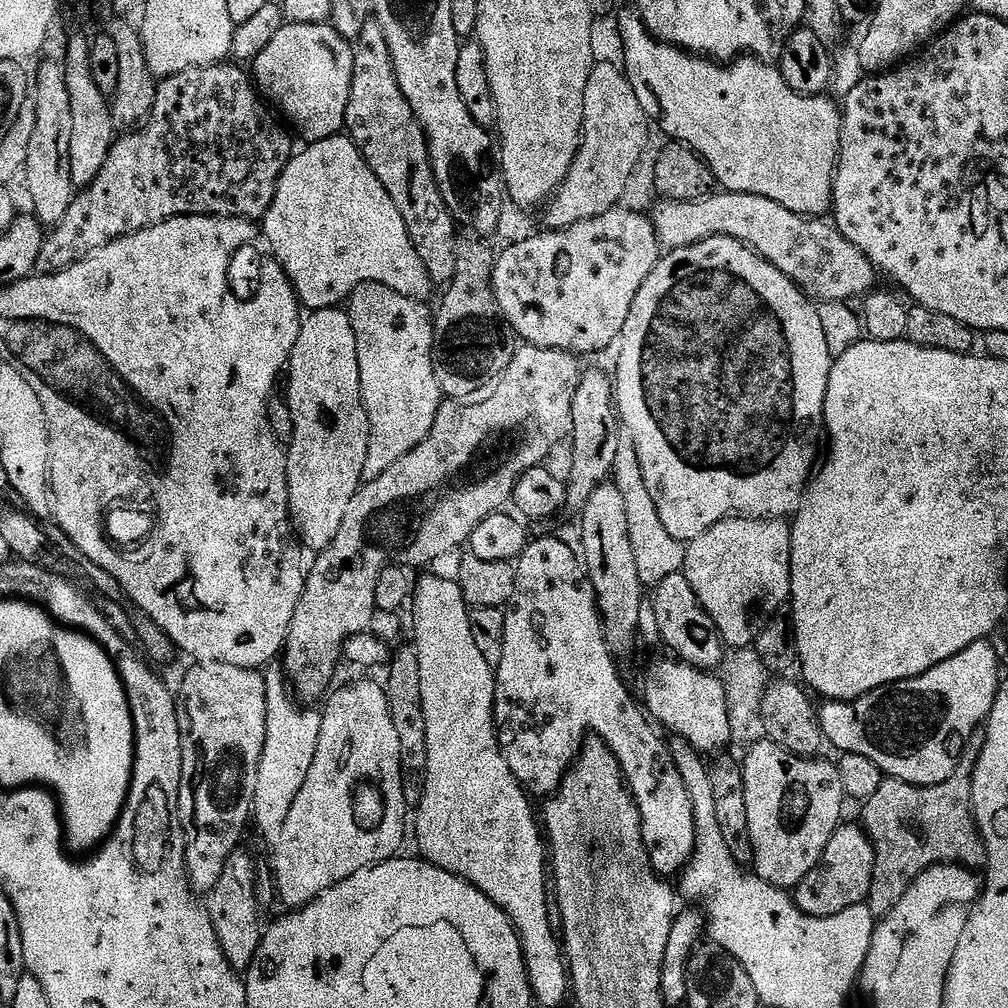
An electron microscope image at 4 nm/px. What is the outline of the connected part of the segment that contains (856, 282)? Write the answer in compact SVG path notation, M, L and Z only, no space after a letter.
M720 190L697 201L664 200L652 213L652 221L661 245L670 250L716 236L741 240L816 302L852 302L855 296L867 297L877 287L876 269L831 223L794 214L770 198Z

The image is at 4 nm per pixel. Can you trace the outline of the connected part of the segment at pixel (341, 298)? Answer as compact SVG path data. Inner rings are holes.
M347 134L331 136L326 140L309 143L307 147L305 152L297 151L291 162L284 168L284 173L280 176L280 181L276 187L274 202L269 206L268 213L262 218L264 236L268 239L269 250L273 252L269 253L274 257L276 263L284 269L293 290L296 291L297 301L308 310L335 308L343 305L359 284L381 284L398 294L409 296L417 302L427 301L427 296L434 288L434 282L426 268L422 266L422 258L418 258L418 254L414 250L414 242L410 242L406 222L402 222L402 214L398 214L398 206L394 206L394 198L390 198L390 194L386 194L386 186L382 186L382 182L378 182L378 174L374 174L374 170L370 170L370 166L364 161L364 156L357 150L356 143L352 141L352 137Z

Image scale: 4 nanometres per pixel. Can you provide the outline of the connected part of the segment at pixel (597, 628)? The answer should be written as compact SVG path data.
M549 534L533 539L515 561L514 567L516 589L504 613L504 657L494 669L494 714L500 738L500 753L506 758L506 766L510 766L514 778L529 797L547 798L560 789L560 783L564 781L568 769L576 763L586 737L591 734L601 740L612 751L614 758L618 758L624 779L628 782L632 797L636 799L652 869L661 878L672 878L668 876L675 877L683 873L696 845L694 806L690 806L690 796L671 756L669 745L665 738L663 740L659 736L661 733L654 727L637 697L635 700L628 693L628 688L612 661L614 653L608 647L608 639L604 637L604 622L600 619L600 609L596 606L596 592L588 580L582 560L575 556L563 539Z

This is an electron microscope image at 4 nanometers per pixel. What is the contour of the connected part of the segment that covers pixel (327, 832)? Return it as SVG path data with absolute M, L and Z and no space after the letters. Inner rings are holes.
M352 684L341 692L333 691L327 697L320 718L320 733L318 734L318 750L314 754L314 766L310 766L310 774L306 774L306 782L302 782L302 790L298 790L298 798L294 798L294 806L290 806L290 815L286 818L286 826L282 826L282 838L275 845L276 861L272 864L271 875L274 877L275 891L279 903L285 904L285 909L295 910L305 908L312 900L317 900L323 892L330 890L336 884L341 884L355 872L370 868L373 864L383 864L385 860L393 859L404 840L404 819L409 819L410 806L404 797L404 771L400 765L400 747L398 734L394 731L394 722L390 718L388 693L376 684Z

